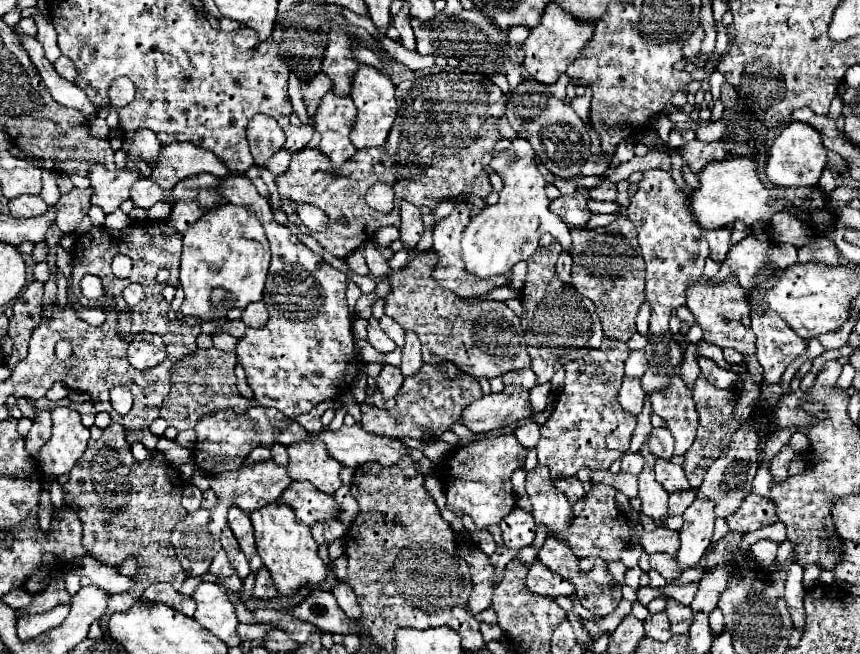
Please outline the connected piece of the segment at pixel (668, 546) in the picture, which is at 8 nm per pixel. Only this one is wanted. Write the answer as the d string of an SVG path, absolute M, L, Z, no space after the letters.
M657 528L653 532L643 532L641 538L641 546L649 554L655 552L667 552L667 554L677 554L677 546L679 546L679 532L677 530L669 530L669 528Z

